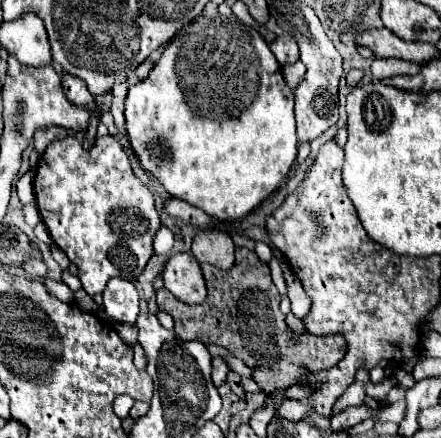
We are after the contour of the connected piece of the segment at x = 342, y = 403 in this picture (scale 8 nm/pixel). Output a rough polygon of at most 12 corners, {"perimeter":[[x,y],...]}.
{"perimeter":[[358,368],[356,377],[337,400],[332,415],[349,406],[359,406],[366,398],[369,382],[366,368]]}

